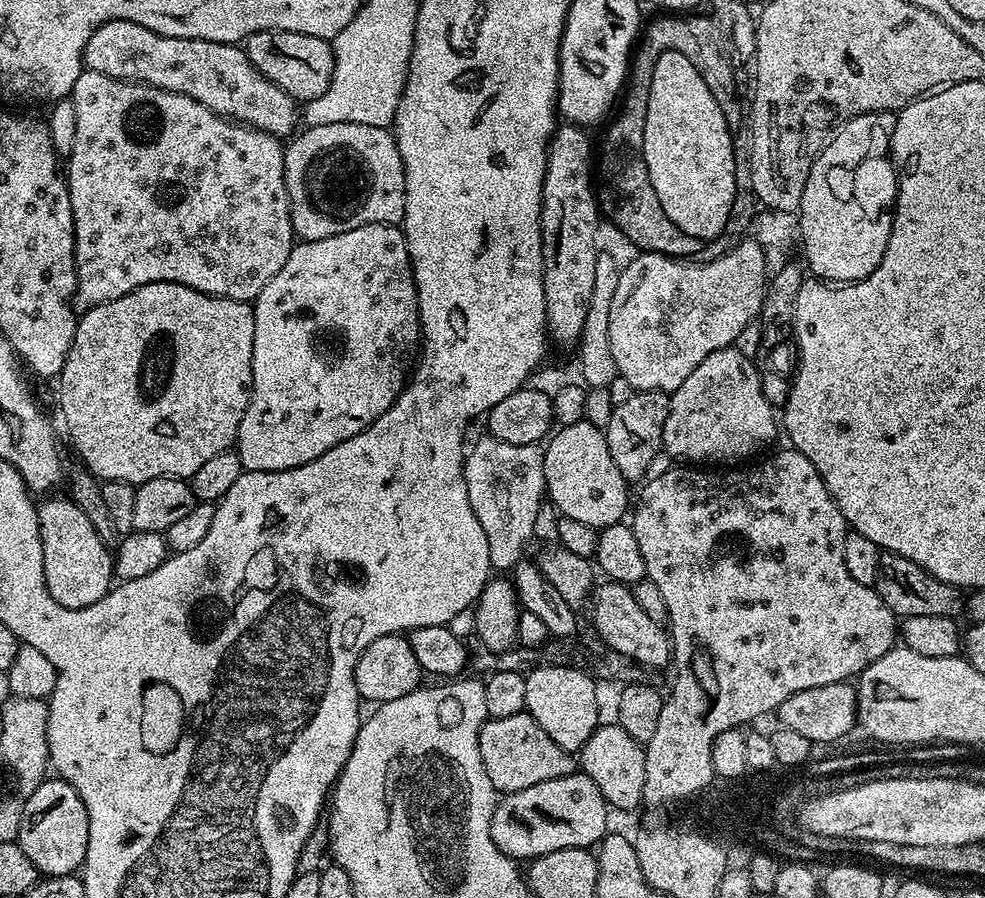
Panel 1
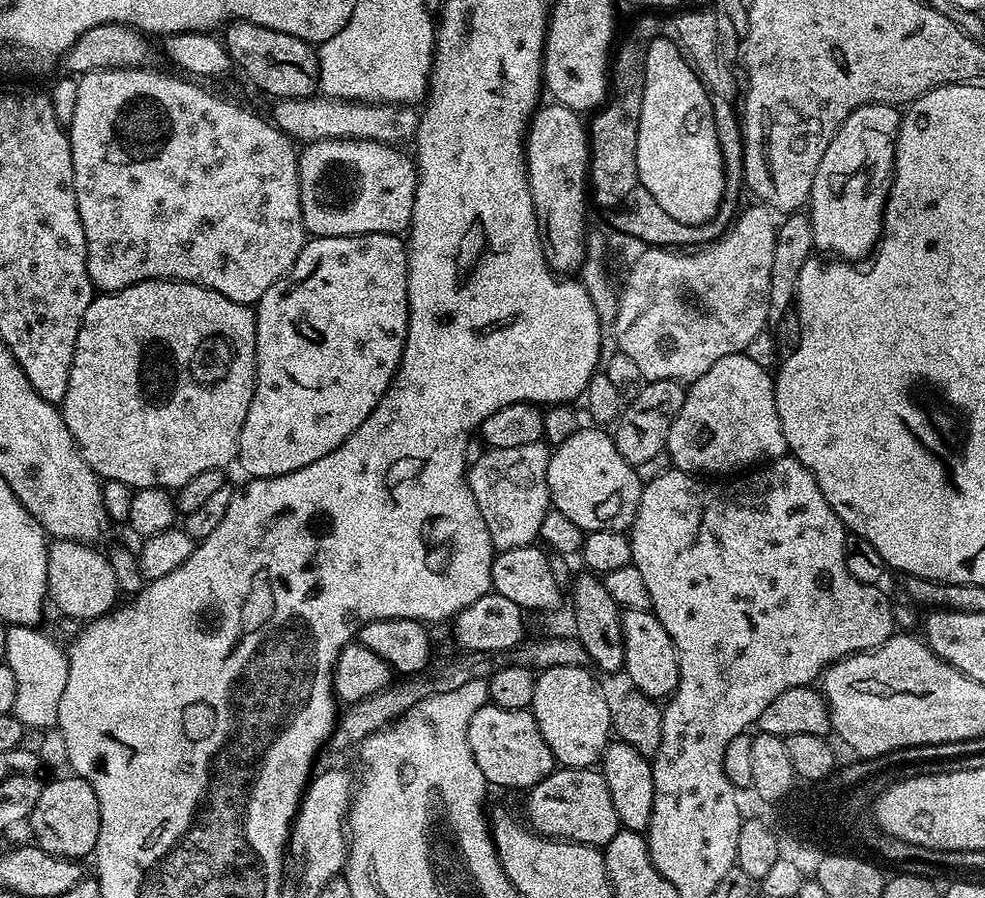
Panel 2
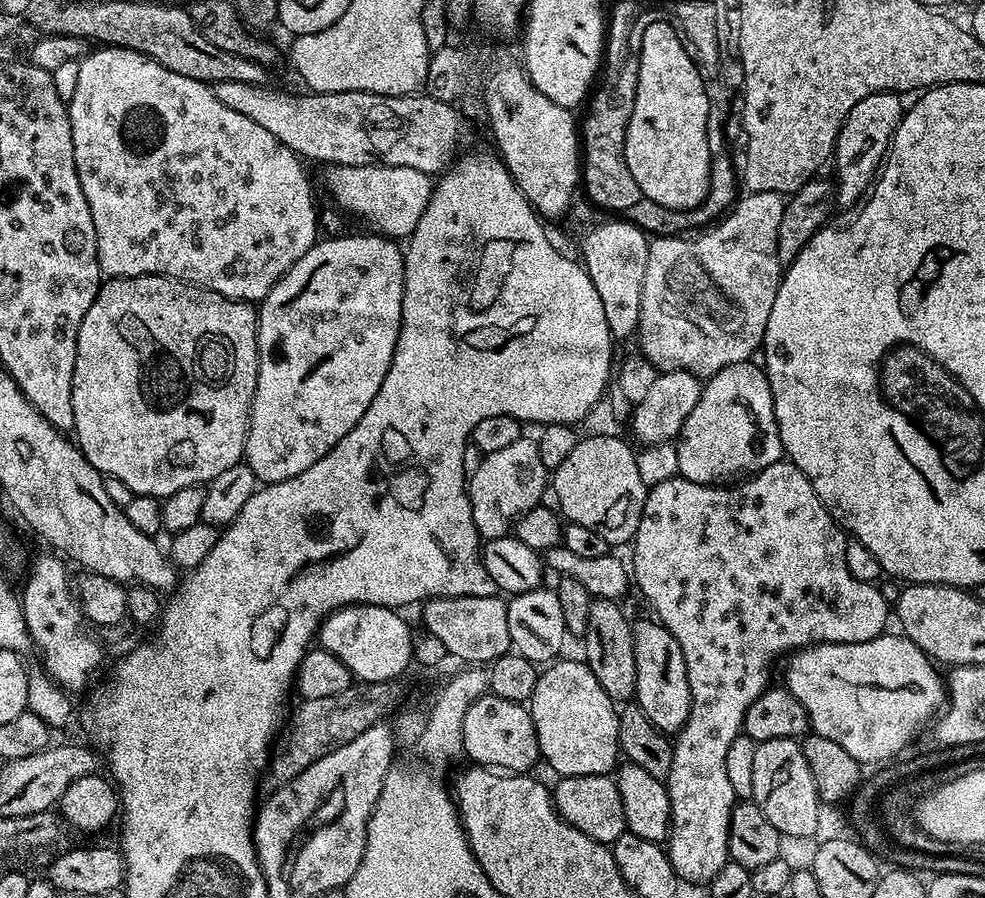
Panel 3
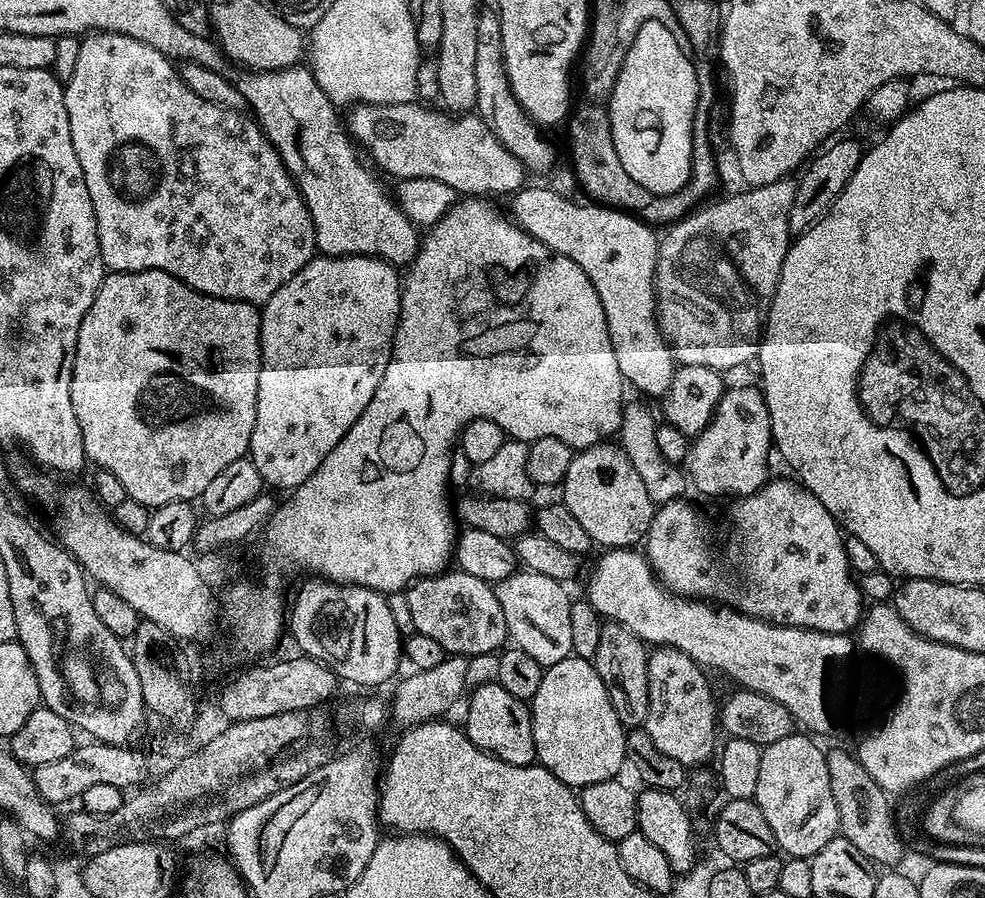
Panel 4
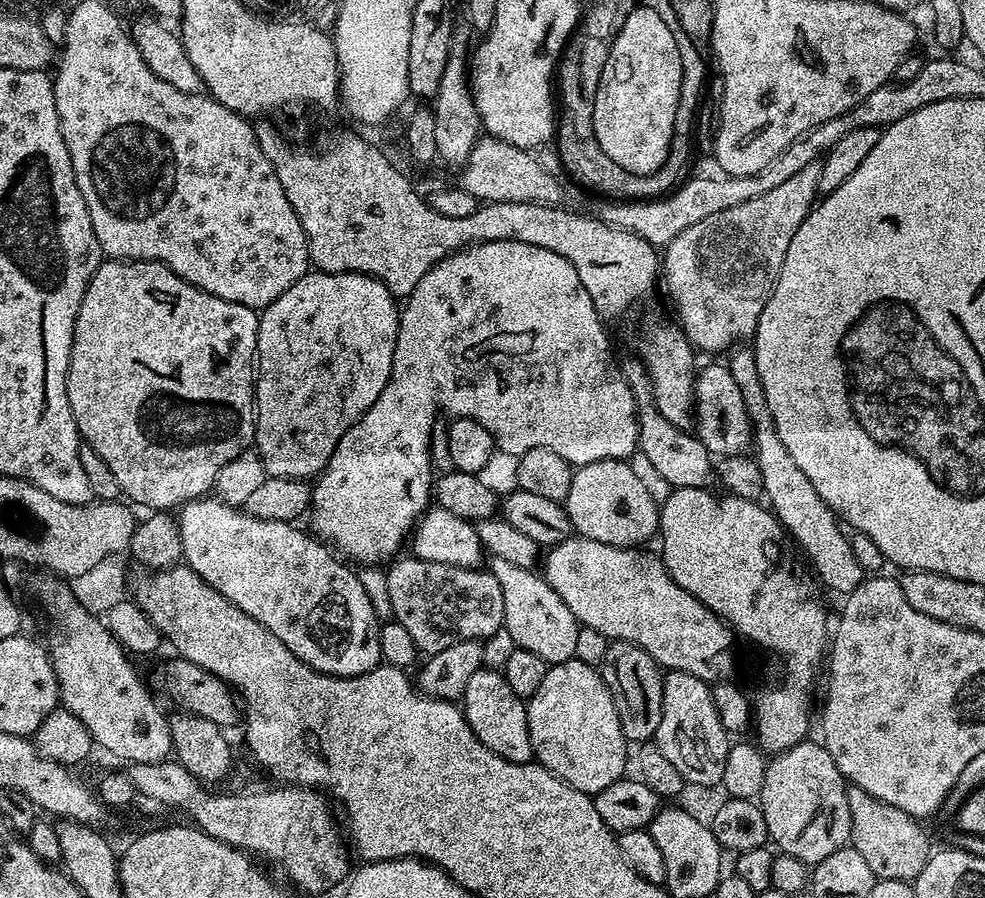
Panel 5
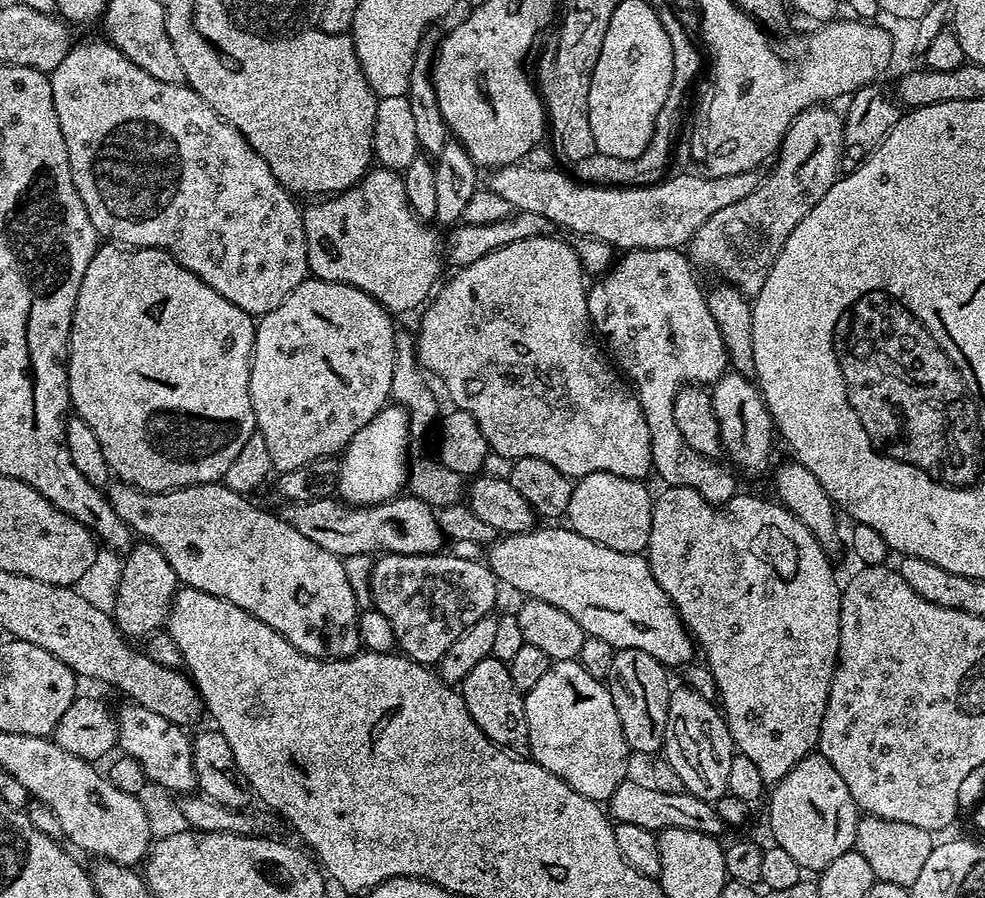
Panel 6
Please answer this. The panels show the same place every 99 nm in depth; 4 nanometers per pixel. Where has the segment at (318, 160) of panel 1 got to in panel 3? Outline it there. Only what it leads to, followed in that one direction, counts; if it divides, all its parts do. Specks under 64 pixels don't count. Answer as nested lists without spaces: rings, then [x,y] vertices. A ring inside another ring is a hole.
[[[329,164],[323,169],[324,188],[328,196],[333,200],[335,207],[341,213],[349,212],[357,216],[364,224],[369,224],[371,231],[376,234],[383,234],[389,238],[407,238],[418,226],[422,218],[422,210],[432,197],[434,180],[431,175],[422,170],[410,170],[406,166],[386,166],[385,164],[367,164],[366,166],[346,166],[345,164]]]

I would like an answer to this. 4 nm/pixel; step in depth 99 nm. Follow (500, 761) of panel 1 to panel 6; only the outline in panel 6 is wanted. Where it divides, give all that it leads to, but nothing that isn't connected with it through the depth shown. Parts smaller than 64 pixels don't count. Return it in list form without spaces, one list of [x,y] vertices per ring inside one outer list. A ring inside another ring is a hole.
[[[487,656],[459,685],[458,691],[466,702],[466,710],[470,710],[470,718],[494,742],[499,748],[503,748],[513,754],[520,754],[528,747],[528,727],[526,726],[526,710],[524,709],[524,693],[514,686],[514,678],[510,678],[510,670],[507,663],[496,659],[495,656]]]

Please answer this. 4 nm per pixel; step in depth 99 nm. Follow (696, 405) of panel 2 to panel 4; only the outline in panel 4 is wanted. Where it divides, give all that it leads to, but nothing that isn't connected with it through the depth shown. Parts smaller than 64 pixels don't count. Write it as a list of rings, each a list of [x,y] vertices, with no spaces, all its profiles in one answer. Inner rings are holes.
[[[759,387],[732,388],[722,394],[718,406],[709,422],[701,432],[694,437],[688,446],[688,457],[682,462],[682,468],[687,475],[687,483],[697,488],[704,496],[732,496],[739,498],[749,496],[768,483],[768,455],[773,455],[772,423],[768,407],[764,401],[763,391]]]

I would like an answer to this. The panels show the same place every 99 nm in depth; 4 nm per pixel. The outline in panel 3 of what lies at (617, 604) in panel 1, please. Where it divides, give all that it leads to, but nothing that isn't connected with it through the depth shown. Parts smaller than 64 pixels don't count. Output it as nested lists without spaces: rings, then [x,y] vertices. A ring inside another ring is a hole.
[[[655,619],[636,620],[632,625],[634,638],[634,666],[636,667],[635,703],[654,722],[654,726],[665,734],[675,734],[686,722],[692,705],[690,678],[686,678],[686,658],[682,658],[682,646]]]

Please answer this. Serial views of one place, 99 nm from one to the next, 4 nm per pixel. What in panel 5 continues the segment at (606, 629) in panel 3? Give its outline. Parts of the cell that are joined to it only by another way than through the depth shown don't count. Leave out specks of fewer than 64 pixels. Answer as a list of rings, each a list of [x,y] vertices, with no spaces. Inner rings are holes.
[[[613,640],[608,645],[598,671],[614,698],[614,710],[618,710],[625,741],[651,741],[656,735],[662,714],[664,677],[660,665],[654,658],[650,658],[650,654],[646,654],[644,648],[631,644],[629,640]]]

